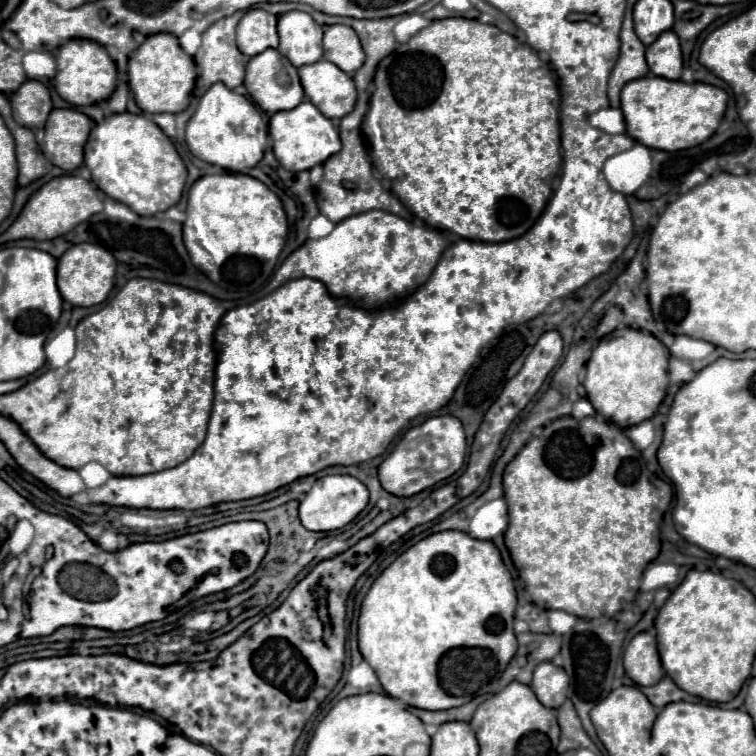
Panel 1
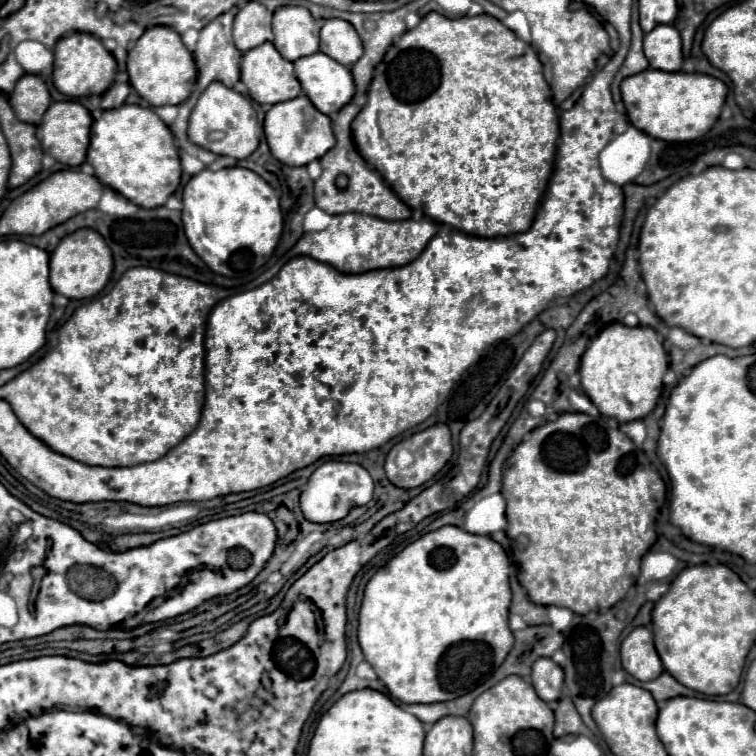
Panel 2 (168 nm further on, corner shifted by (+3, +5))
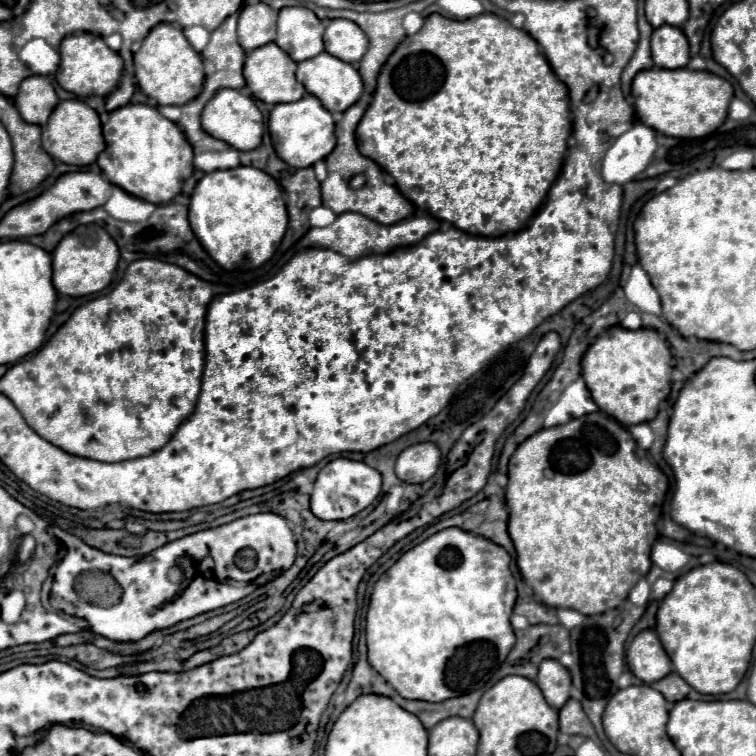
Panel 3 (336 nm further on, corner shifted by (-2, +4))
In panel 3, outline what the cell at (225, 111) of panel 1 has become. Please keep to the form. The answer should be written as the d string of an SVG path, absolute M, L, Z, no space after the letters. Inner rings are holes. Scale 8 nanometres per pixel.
M220 88L212 96L212 100L208 100L208 104L202 110L202 128L212 138L222 140L222 142L226 142L232 148L242 150L242 152L258 148L265 132L263 116L256 108L254 100L250 96L240 94L238 90L232 90L232 88Z

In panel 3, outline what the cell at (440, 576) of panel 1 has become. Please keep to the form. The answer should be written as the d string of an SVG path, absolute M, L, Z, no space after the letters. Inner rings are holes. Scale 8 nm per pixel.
M446 528L402 554L374 584L366 614L368 662L408 700L440 702L474 692L488 682L492 670L500 668L512 644L516 644L510 626L514 602L516 582L510 572L510 554L488 538L460 528Z

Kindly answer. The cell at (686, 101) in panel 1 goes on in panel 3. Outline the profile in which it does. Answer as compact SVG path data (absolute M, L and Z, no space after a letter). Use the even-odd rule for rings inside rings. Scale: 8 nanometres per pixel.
M650 68L634 76L632 96L636 100L634 106L642 124L648 124L650 128L664 136L704 138L726 120L734 90L728 80L706 70L698 72L688 68L678 70Z

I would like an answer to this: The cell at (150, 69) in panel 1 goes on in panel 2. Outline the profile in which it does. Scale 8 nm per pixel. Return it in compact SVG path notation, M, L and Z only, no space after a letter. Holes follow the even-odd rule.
M157 25L149 27L141 35L137 45L129 51L127 73L135 91L143 99L147 99L153 107L159 107L159 105L179 105L189 97L191 85L195 83L197 77L197 67L193 55L181 43L181 37L171 27Z

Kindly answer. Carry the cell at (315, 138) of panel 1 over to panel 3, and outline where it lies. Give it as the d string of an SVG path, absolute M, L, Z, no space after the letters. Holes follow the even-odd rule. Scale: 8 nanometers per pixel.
M306 94L302 100L296 100L292 104L276 104L274 110L270 112L268 130L270 130L276 154L288 166L294 166L294 168L308 168L318 160L324 160L336 146L332 114L320 104L316 96L310 96L310 94Z

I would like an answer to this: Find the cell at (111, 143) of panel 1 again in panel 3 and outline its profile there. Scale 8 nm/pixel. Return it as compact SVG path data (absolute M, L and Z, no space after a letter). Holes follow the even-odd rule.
M126 104L116 108L110 112L102 132L106 148L100 152L96 164L112 184L124 188L132 196L140 196L150 204L168 204L176 194L180 194L182 184L192 176L192 146L182 130L164 118L154 106Z

